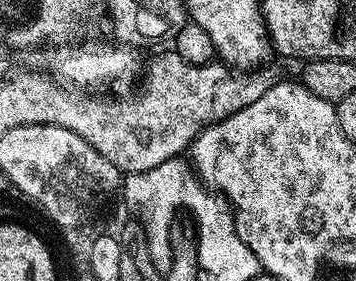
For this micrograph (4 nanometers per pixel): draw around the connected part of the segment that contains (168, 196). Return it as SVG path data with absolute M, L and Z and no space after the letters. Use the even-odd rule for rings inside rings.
M182 156L173 157L157 167L143 169L139 173L130 173L122 182L121 199L129 204L133 213L140 213L144 222L148 217L163 217L170 208L185 210L197 221L201 217L235 217L234 212L222 194L212 193L200 187L198 176L194 173L190 162L183 160ZM139 211L139 212L135 212Z

